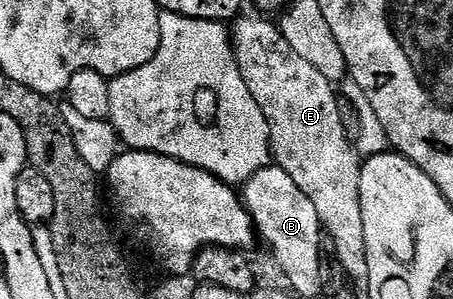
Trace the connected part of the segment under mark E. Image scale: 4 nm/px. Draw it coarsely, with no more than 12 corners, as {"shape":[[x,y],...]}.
{"shape":[[281,29],[232,45],[273,161],[316,204],[347,279],[369,283],[363,159],[339,91]]}

